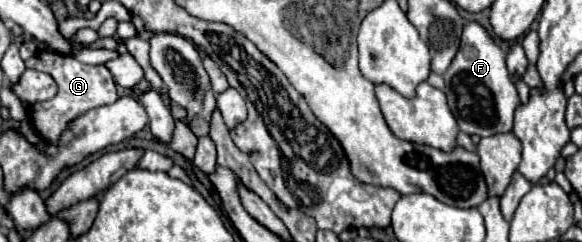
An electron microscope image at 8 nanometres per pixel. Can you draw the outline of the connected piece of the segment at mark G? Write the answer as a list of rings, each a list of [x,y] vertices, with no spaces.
[[[52,50],[36,52],[32,58],[26,60],[26,66],[40,72],[48,72],[58,84],[58,94],[54,98],[46,102],[38,102],[28,108],[30,120],[34,122],[36,130],[42,134],[46,142],[56,142],[62,130],[66,128],[66,124],[74,120],[76,116],[84,114],[86,110],[114,102],[114,78],[106,66],[88,66],[88,64],[78,62],[72,56],[62,56]]]

